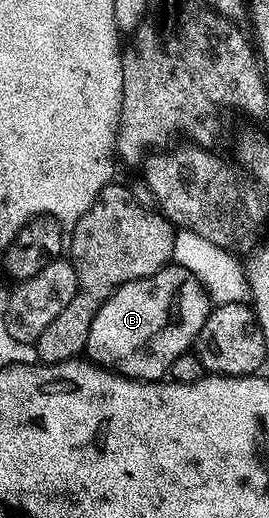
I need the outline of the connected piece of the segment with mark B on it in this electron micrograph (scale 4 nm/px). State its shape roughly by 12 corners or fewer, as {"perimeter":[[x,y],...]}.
{"perimeter":[[170,263],[116,288],[84,355],[127,380],[160,381],[210,311]]}

